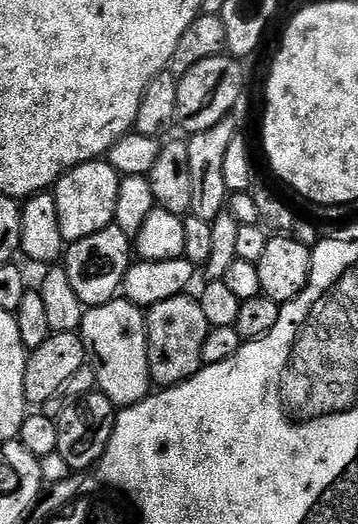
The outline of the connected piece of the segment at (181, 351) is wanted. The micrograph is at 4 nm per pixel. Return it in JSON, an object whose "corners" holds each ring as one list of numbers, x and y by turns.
{"corners":[[183,293,160,301,145,312,146,316,146,352,150,378,159,388,173,387,197,373,203,366,202,346,206,334,210,331,210,322,204,317,197,298]]}

